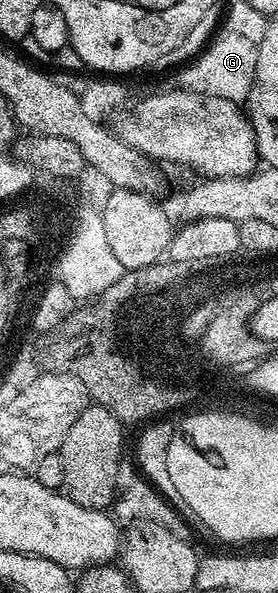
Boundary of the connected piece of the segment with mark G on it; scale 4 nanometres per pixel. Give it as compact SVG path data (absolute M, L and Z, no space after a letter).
M228 27L222 31L223 33L218 32L210 44L169 82L170 89L173 91L187 89L193 93L215 95L217 98L225 98L238 103L248 100L251 87L254 85L255 65L258 63L258 44L248 41Z

